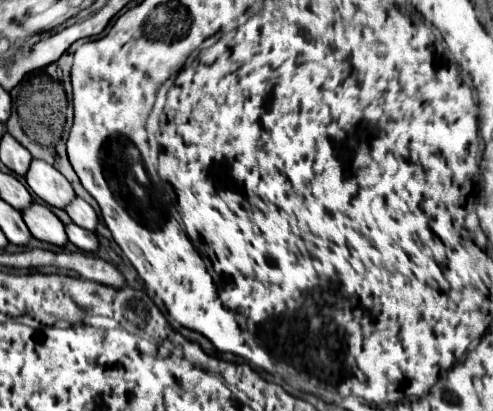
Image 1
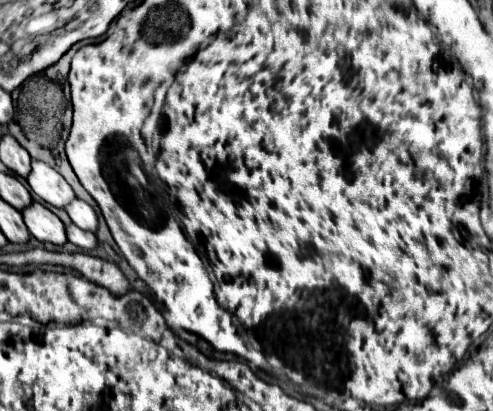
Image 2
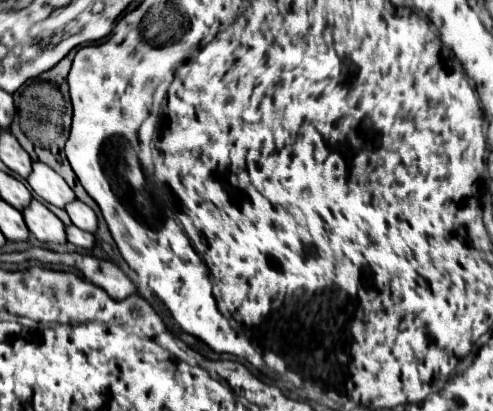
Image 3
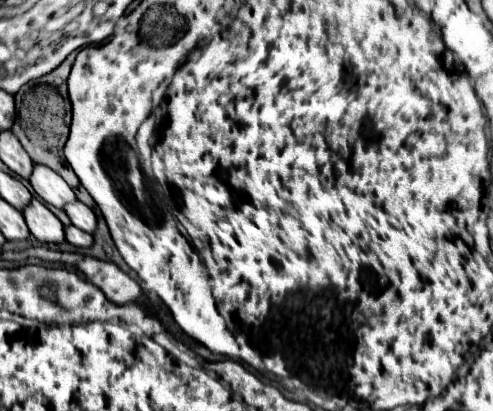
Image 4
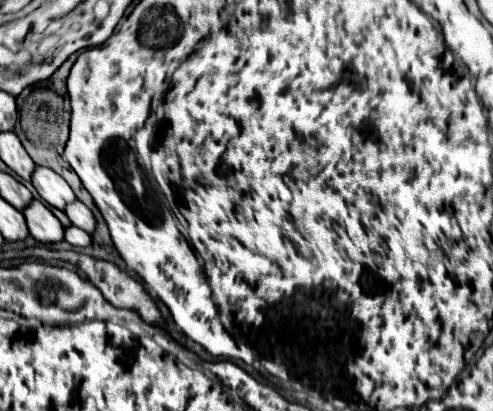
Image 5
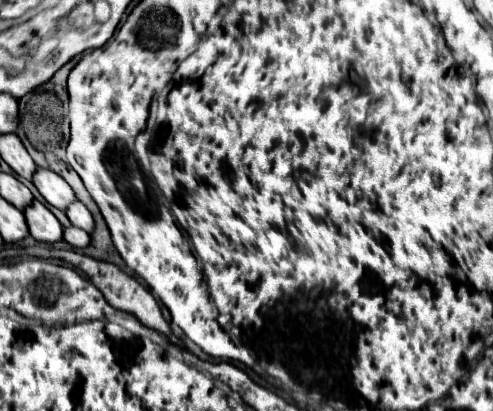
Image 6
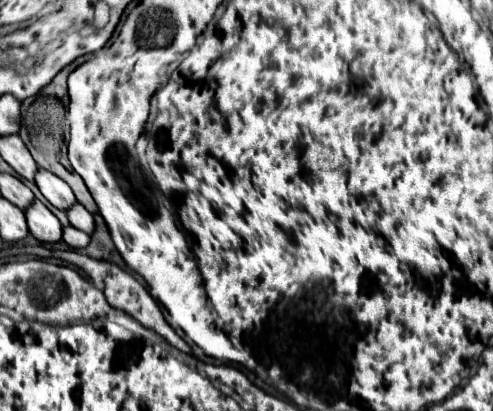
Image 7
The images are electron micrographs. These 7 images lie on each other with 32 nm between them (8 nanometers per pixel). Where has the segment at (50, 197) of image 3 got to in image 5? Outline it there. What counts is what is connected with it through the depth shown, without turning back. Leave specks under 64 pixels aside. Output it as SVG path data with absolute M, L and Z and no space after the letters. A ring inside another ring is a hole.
M36 166L32 174L32 184L38 190L38 194L54 208L64 210L66 204L74 202L76 196L72 188L66 184L66 180L56 174L54 170L43 166Z

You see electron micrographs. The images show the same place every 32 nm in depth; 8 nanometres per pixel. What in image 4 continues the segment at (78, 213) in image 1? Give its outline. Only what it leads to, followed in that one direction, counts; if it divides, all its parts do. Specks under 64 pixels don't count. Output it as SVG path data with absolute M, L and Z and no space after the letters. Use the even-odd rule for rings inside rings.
M80 200L70 202L70 204L64 208L64 212L66 212L68 218L72 220L72 224L78 226L78 228L82 228L84 232L92 234L92 232L96 230L96 216L94 216L94 212L92 212L86 204L82 204Z

